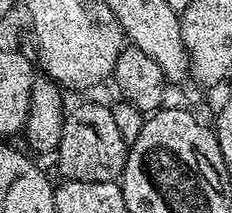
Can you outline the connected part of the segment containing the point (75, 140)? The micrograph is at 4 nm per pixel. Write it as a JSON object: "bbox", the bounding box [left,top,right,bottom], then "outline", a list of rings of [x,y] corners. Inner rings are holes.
{"bbox":[54,102,128,182],"outline":[[[84,102],[64,115],[61,142],[54,151],[60,178],[70,182],[114,182],[124,170],[128,155],[122,135],[114,125],[114,116],[107,105]]]}

